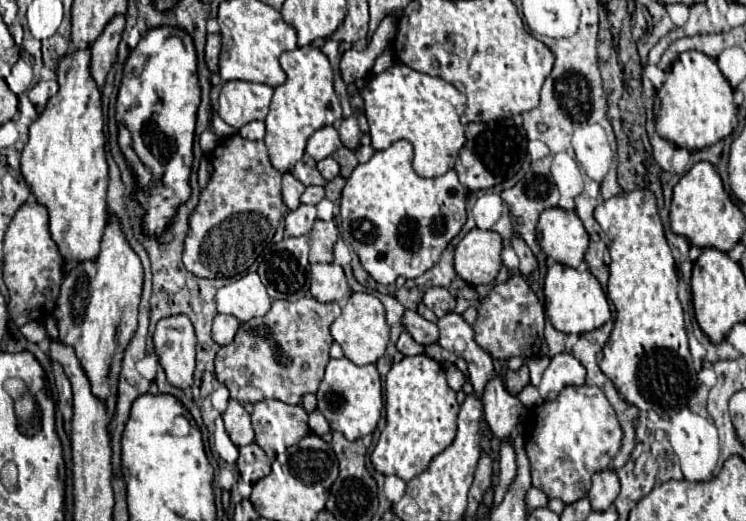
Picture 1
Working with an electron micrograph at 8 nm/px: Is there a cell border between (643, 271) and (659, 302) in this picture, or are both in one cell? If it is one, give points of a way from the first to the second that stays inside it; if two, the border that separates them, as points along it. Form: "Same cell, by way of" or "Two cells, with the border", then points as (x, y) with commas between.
Same cell, by way of (650, 291), (650, 305)

